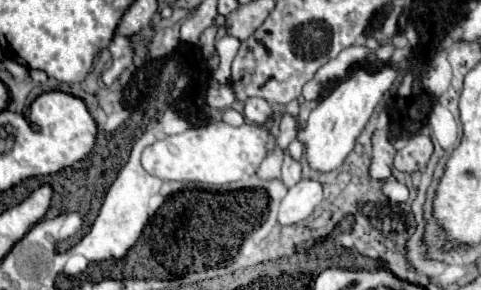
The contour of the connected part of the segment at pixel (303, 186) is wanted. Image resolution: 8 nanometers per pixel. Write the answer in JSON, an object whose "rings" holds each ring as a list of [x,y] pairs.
{"rings":[[[302,178],[284,196],[280,214],[278,214],[278,222],[282,226],[302,222],[304,218],[308,218],[314,212],[320,200],[322,200],[322,184],[316,178]]]}

